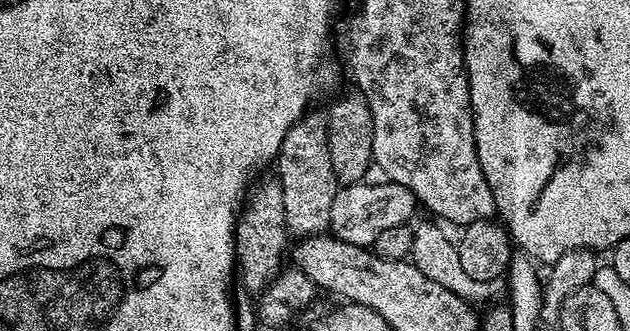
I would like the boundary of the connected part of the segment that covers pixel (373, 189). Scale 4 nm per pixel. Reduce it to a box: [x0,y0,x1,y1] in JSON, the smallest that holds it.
[329,184,416,249]

